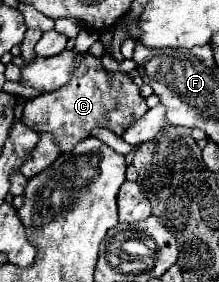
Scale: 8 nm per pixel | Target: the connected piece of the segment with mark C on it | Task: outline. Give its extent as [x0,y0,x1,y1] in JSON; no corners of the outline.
[21,53,147,153]

